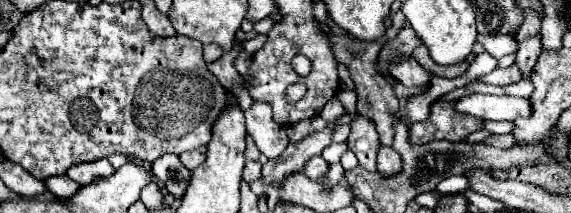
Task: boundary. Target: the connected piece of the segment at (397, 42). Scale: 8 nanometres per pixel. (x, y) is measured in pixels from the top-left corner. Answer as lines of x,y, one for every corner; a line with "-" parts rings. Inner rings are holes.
400,28
400,32
392,40
386,40
382,50
378,52
376,72
382,76
390,76
388,66
404,58
410,58
416,46
420,46
420,40
416,40
416,34
412,32
412,28

